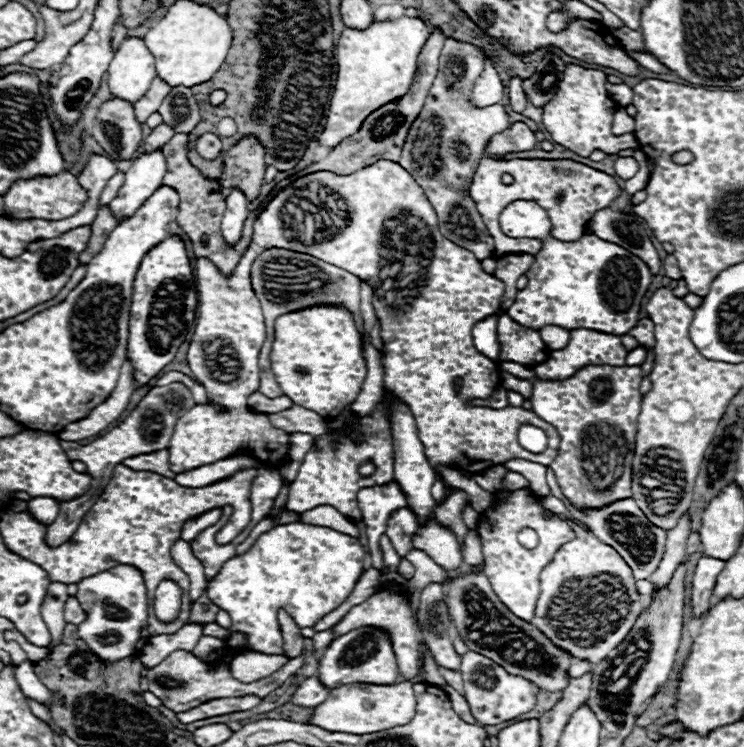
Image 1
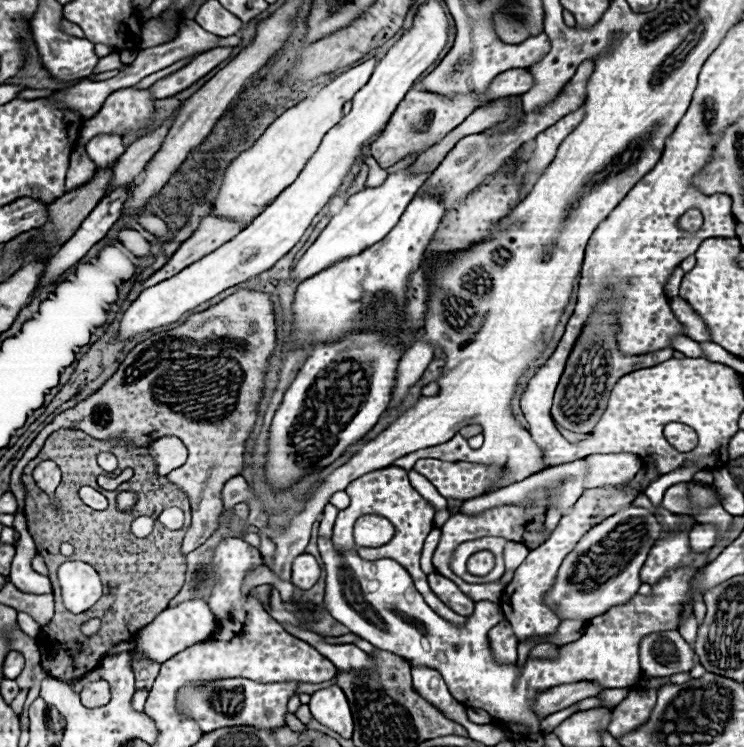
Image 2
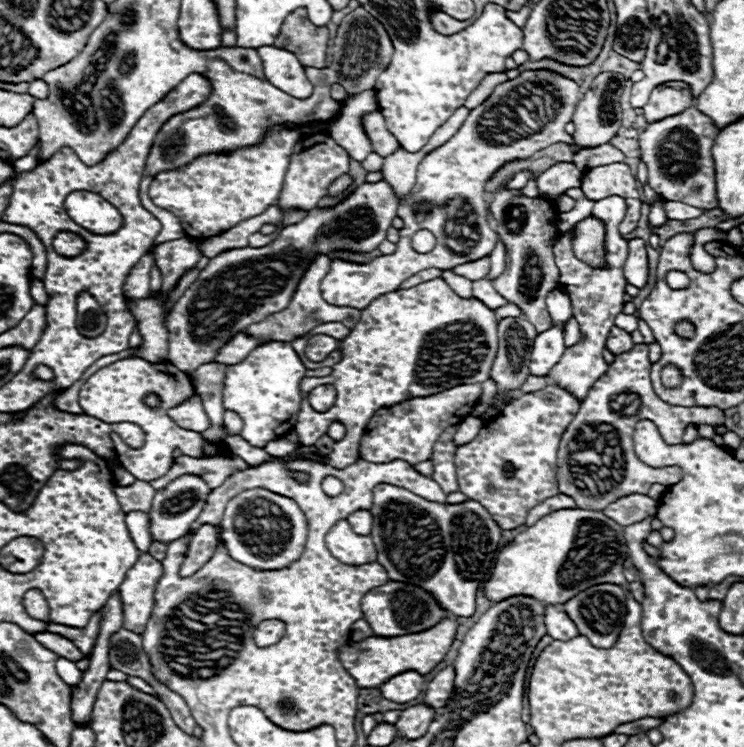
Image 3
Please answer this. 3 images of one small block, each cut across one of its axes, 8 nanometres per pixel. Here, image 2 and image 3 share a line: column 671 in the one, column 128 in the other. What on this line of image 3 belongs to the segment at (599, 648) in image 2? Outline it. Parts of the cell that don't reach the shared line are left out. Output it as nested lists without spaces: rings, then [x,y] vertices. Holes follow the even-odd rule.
[[[140,554],[138,562],[132,566],[132,570],[128,570],[124,586],[120,586],[118,590],[126,630],[144,634],[154,610],[156,582],[162,574],[162,564],[154,560],[150,554]]]

